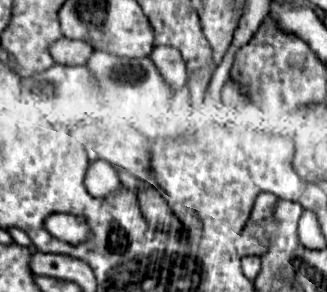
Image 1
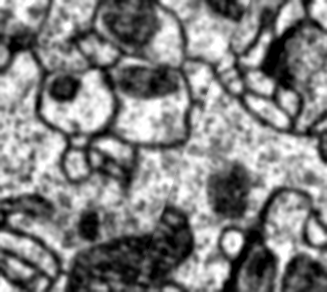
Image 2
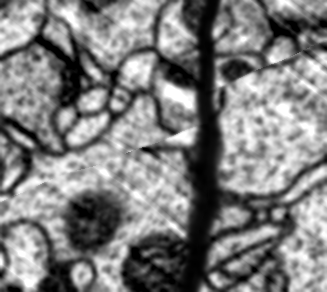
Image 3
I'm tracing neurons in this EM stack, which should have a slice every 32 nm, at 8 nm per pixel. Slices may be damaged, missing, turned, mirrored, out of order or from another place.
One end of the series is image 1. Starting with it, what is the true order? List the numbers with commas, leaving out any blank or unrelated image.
1, 2, 3

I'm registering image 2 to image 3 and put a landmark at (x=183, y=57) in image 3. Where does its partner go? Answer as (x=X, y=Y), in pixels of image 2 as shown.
(x=158, y=68)

